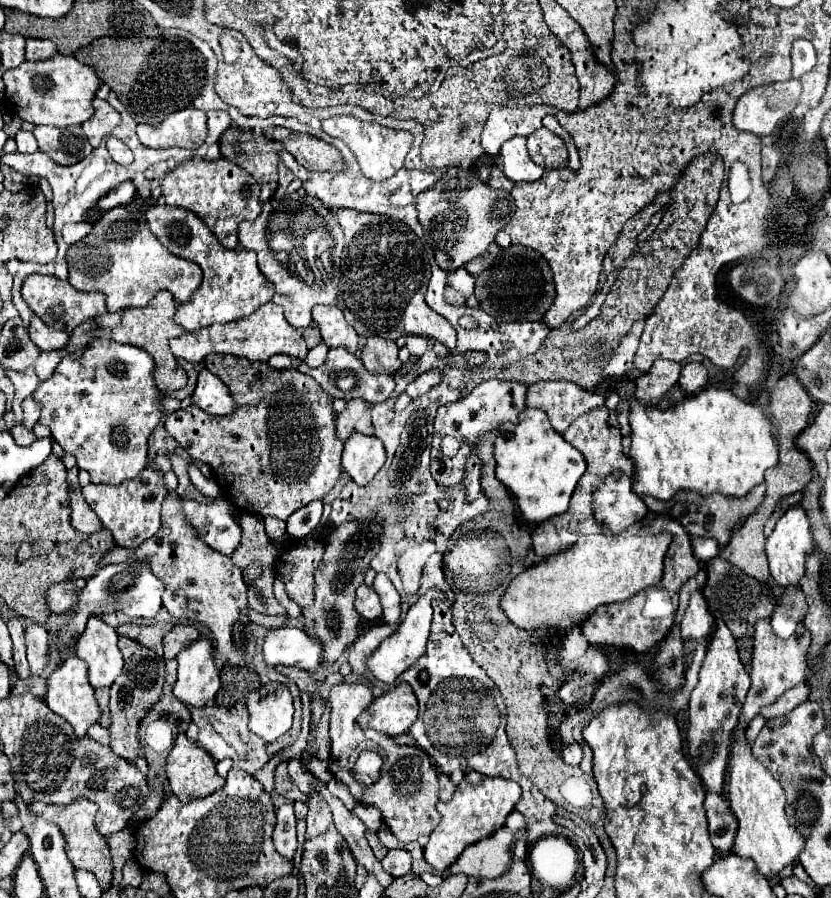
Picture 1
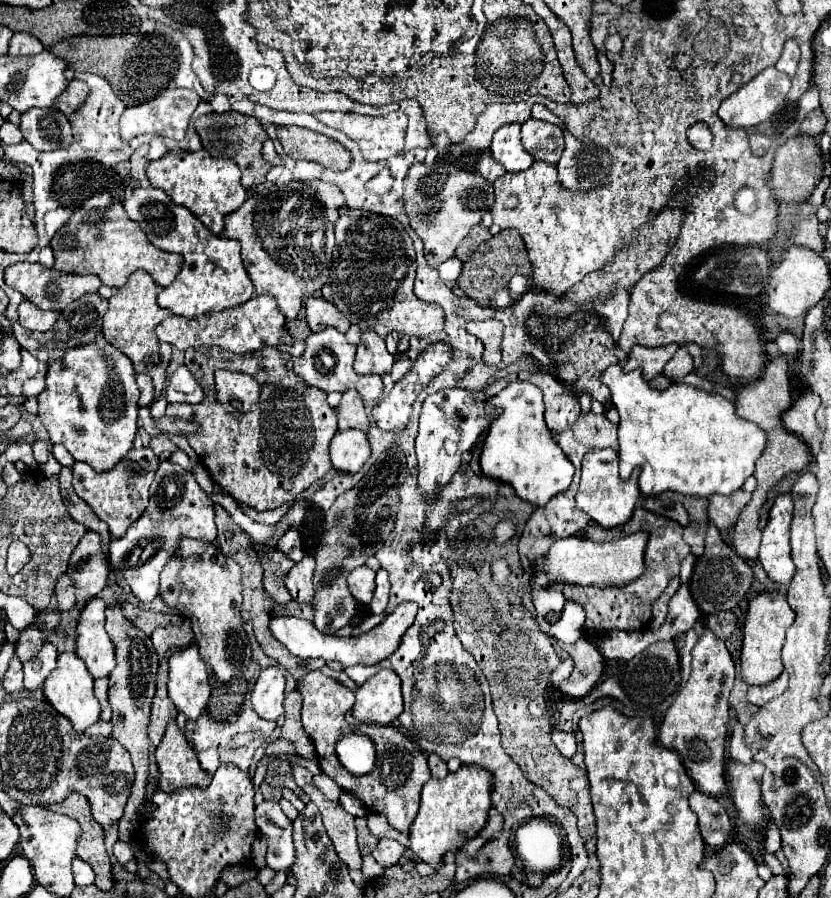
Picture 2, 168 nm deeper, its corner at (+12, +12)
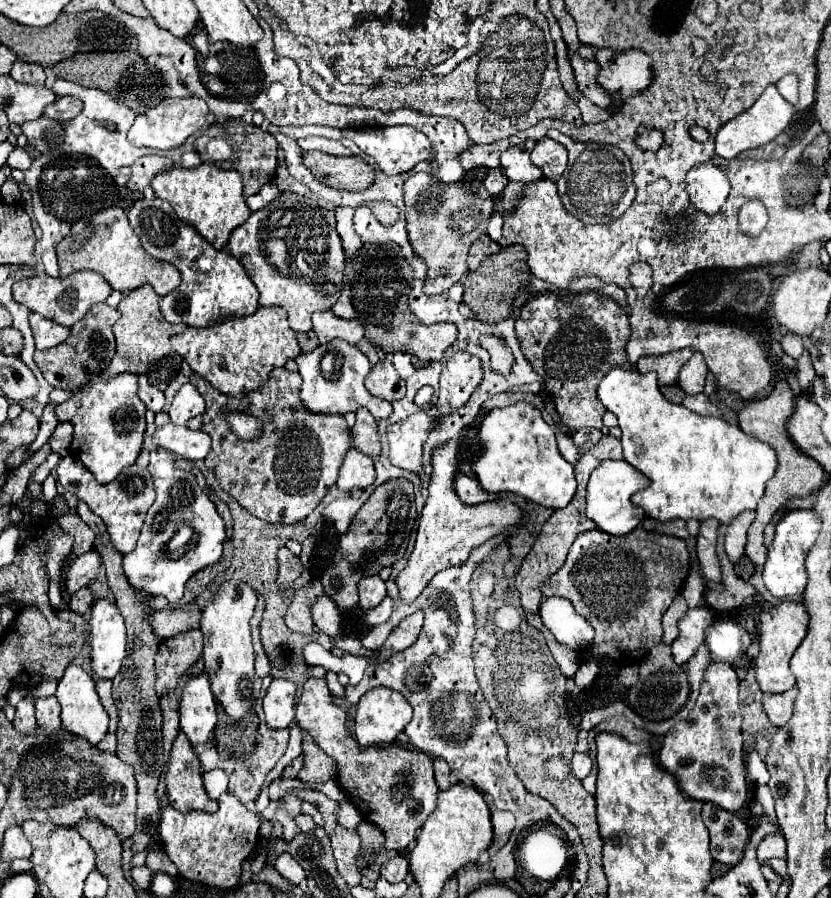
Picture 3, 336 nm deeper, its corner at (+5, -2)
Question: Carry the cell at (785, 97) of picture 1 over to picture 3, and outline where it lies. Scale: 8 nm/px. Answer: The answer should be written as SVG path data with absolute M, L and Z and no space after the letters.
M769 86L749 110L745 110L743 114L735 116L733 120L729 120L725 126L719 128L715 138L715 152L721 158L735 158L743 150L767 144L775 140L789 126L791 118L793 118L793 106L787 104L787 100L783 100L783 96L777 92L775 86Z

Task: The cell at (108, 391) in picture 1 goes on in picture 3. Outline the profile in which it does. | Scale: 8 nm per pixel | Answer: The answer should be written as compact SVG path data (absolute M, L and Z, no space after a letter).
M99 374L91 376L91 380L73 394L71 400L57 406L57 416L61 422L69 420L75 426L73 442L71 442L71 454L83 462L101 484L107 484L115 480L115 476L125 468L135 464L141 444L143 444L143 432L145 432L145 404L137 396L137 376L135 374L119 374L113 380L103 380Z

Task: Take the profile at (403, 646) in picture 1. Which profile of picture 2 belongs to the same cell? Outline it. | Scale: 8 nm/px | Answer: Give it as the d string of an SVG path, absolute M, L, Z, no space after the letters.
M402 602L400 606L396 606L396 610L392 614L388 614L384 618L382 624L378 624L376 628L372 628L370 632L366 632L362 636L350 636L350 638L326 636L310 620L302 620L302 618L294 618L294 616L272 616L270 618L270 632L280 644L284 644L284 648L290 654L294 654L298 658L336 660L342 666L356 666L356 664L372 666L372 664L386 660L396 650L404 632L412 626L412 622L416 618L416 610L418 610L416 602Z

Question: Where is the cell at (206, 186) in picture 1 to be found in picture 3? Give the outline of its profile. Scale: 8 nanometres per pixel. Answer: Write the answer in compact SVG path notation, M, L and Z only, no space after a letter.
M199 164L191 170L171 168L163 174L157 174L151 186L157 198L167 200L177 216L191 224L217 250L223 250L231 232L251 216L251 210L245 204L245 196L241 192L241 176L235 170L221 170L213 164Z

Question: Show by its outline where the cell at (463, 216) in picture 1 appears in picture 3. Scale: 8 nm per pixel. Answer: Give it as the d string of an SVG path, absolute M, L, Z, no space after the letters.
M413 174L403 186L407 234L415 256L427 264L423 292L429 296L449 290L467 272L467 250L485 234L493 214L493 200L465 194L457 184L443 184L431 174Z

